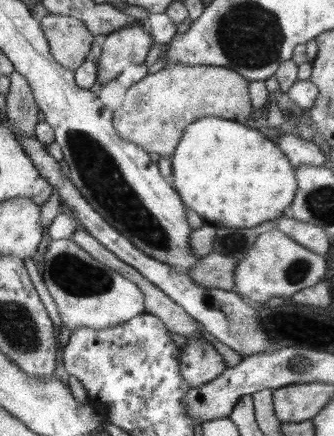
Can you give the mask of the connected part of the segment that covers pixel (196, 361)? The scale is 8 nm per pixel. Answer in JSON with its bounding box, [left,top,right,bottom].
[179,337,228,389]

